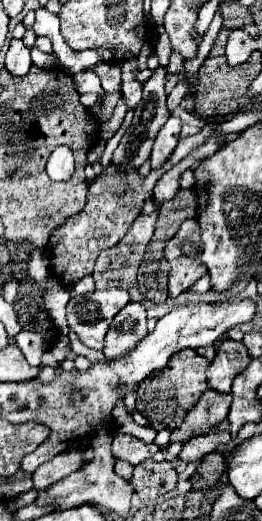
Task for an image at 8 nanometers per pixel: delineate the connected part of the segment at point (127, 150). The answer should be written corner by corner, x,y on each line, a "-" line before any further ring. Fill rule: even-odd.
158,67
154,71
154,75
144,83
144,93
142,93
142,99
140,99
140,105
136,105
134,109
134,117
132,117
132,123
128,127
128,131
124,133
118,149
114,151
112,155
112,165
116,165
118,169
120,167
134,167
134,169
140,169
146,159
150,157
150,151
152,151
152,145
154,145
154,139
156,139
156,133
164,127
164,123
168,121
168,117
172,115
166,107
166,89
164,89
164,79
166,79
166,69

